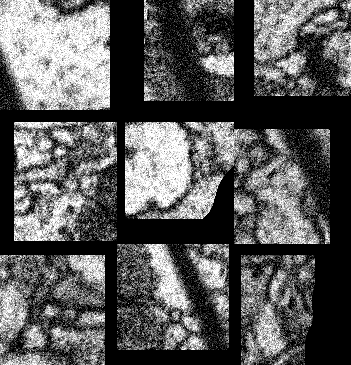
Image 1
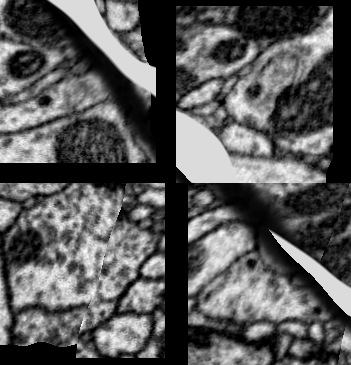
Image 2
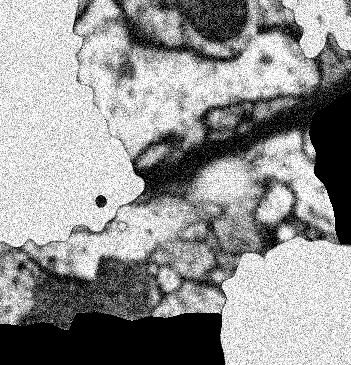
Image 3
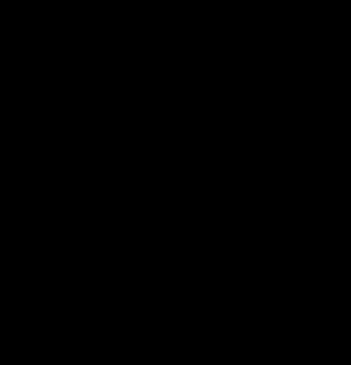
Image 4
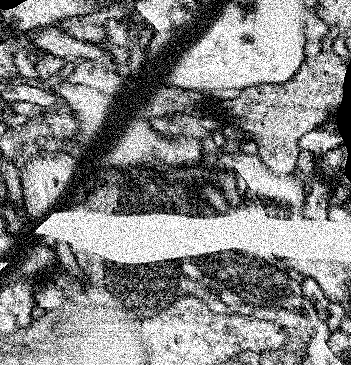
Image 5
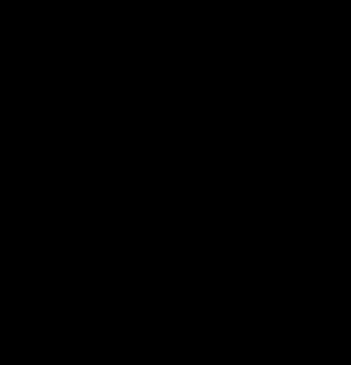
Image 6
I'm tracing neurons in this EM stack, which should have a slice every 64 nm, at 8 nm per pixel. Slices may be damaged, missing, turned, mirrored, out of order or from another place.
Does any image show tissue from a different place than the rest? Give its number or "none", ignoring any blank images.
2

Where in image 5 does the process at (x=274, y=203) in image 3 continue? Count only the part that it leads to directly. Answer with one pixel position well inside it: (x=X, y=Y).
(x=325, y=364)

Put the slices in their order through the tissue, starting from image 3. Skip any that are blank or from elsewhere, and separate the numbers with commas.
3, 5, 1

